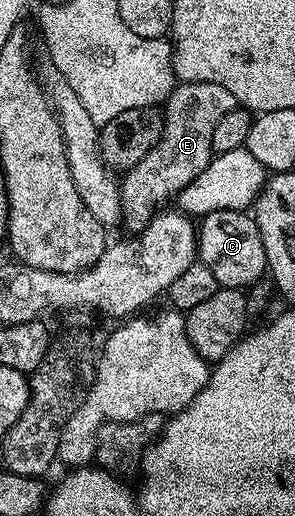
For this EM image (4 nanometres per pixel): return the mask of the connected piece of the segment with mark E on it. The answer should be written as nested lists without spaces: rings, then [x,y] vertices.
[[[180,83],[172,88],[162,107],[164,128],[162,129],[162,137],[158,141],[158,145],[154,145],[150,149],[150,153],[146,153],[146,157],[142,157],[142,161],[138,161],[138,165],[129,167],[127,171],[123,172],[122,178],[119,180],[120,218],[122,227],[128,230],[125,232],[141,232],[161,208],[165,206],[163,203],[167,199],[170,199],[170,201],[175,200],[179,192],[190,185],[206,169],[214,156],[212,149],[214,125],[218,125],[218,121],[222,121],[222,117],[226,117],[226,113],[237,110],[237,107],[236,99],[230,93],[226,93],[226,89],[222,89],[222,85],[214,85],[213,83]]]

